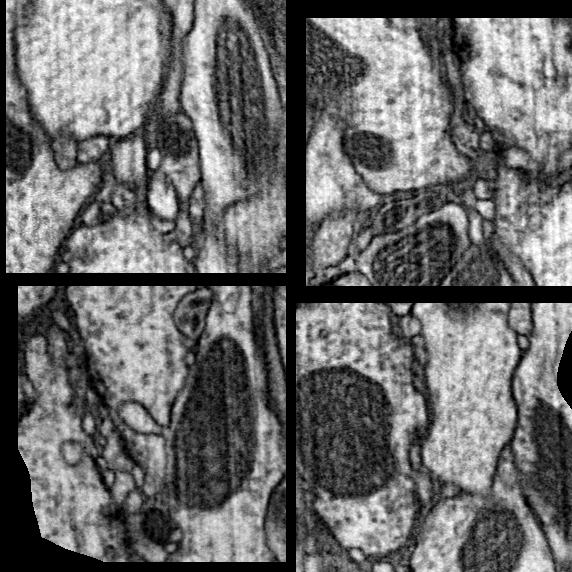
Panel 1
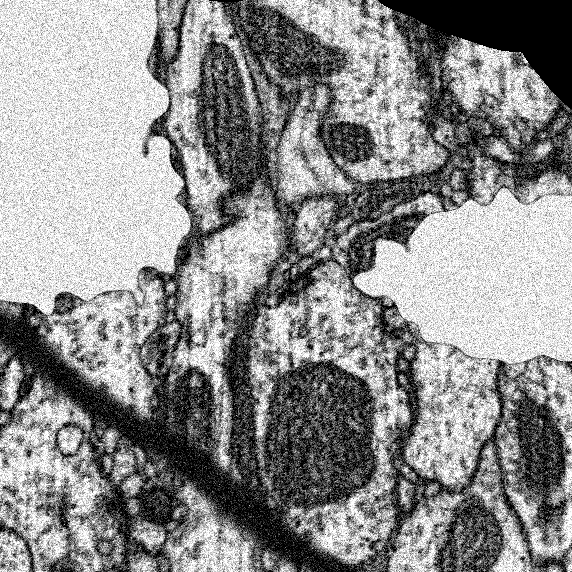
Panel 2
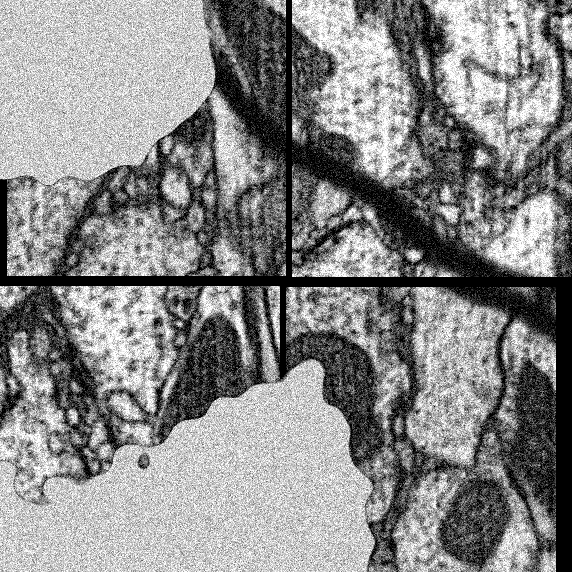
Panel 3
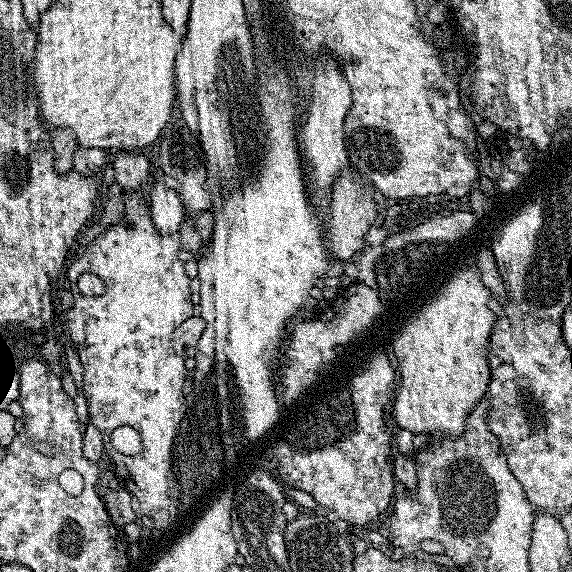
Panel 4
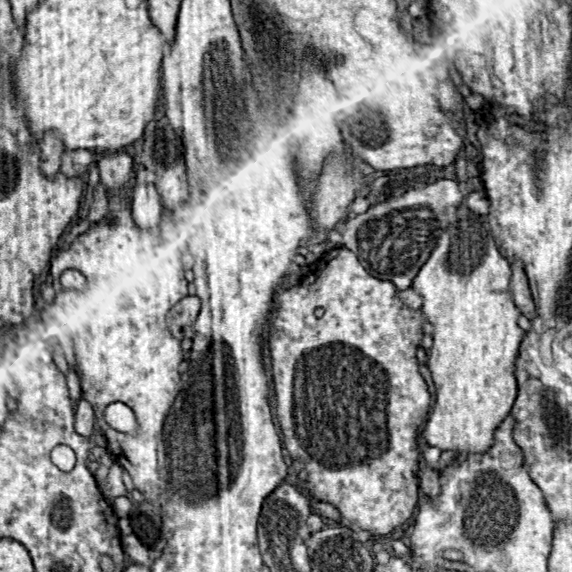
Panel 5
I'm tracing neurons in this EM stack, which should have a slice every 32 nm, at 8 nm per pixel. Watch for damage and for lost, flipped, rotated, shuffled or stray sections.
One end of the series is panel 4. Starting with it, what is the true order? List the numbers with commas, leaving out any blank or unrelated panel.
4, 5, 2, 1, 3

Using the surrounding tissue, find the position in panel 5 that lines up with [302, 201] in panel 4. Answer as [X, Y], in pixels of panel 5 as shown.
[291, 173]

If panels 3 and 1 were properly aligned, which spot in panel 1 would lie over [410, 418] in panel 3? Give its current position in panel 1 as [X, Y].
[427, 447]

